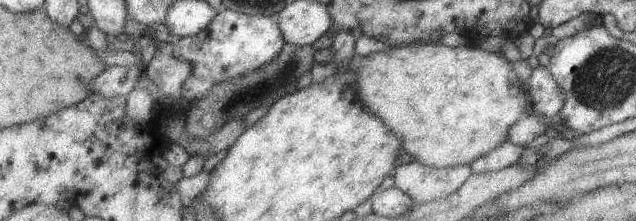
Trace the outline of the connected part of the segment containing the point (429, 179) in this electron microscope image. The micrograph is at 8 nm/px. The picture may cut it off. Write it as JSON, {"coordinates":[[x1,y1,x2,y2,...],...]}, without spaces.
{"coordinates":[[418,161,398,165,392,172,393,186,404,194,407,194,414,203,427,203,434,199,448,196,457,191,460,185,470,176,470,165,458,165,455,167,429,167]]}

